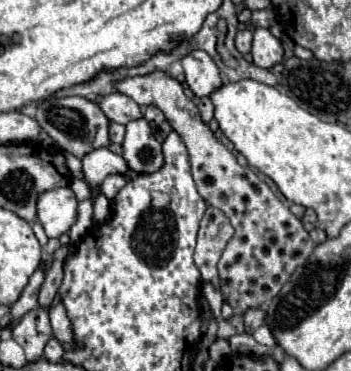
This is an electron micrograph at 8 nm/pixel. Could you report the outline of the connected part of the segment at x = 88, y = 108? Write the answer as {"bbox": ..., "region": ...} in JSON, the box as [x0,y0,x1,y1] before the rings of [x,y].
{"bbox":[36,97,108,157],"region":[[[50,97],[38,103],[36,121],[40,127],[64,149],[76,157],[84,157],[88,151],[98,147],[108,147],[108,119],[100,107],[84,97]]]}

